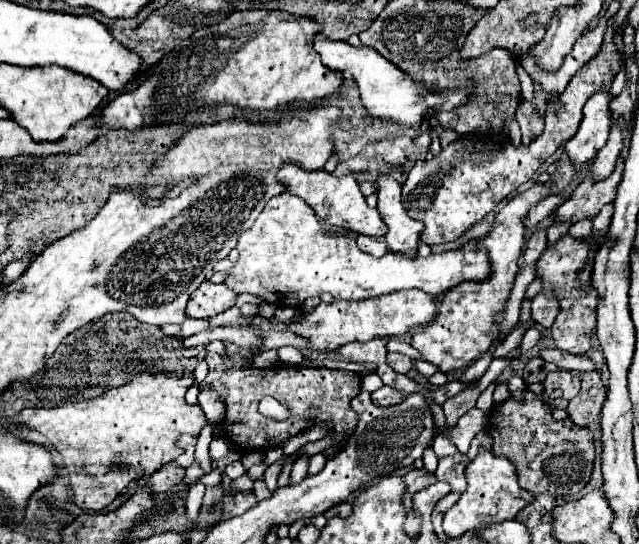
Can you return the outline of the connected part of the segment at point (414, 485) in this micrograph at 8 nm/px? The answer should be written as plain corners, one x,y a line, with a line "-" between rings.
421,470
407,472
401,480
405,482
405,494
403,494
403,504
405,504
405,506
409,506
409,504
411,504
411,496
413,496
415,492
419,492
421,488
427,488
429,484
437,482
437,480
435,480
435,476
429,476
429,474
421,472

